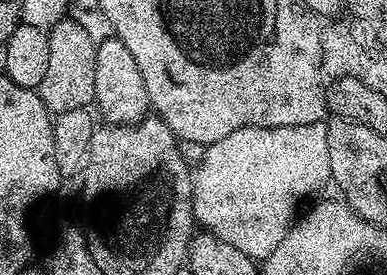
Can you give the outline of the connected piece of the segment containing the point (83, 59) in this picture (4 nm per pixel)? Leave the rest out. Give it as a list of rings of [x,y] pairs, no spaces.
[[[64,19],[52,25],[47,38],[49,39],[49,63],[45,67],[45,79],[41,79],[37,90],[40,99],[45,103],[48,113],[54,115],[61,111],[77,111],[88,108],[95,99],[95,47],[96,38],[91,38],[91,33],[79,21]]]

